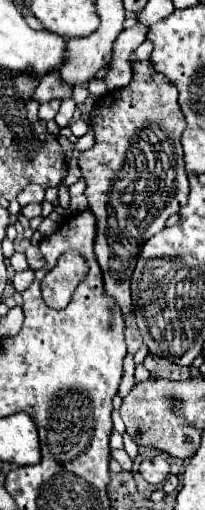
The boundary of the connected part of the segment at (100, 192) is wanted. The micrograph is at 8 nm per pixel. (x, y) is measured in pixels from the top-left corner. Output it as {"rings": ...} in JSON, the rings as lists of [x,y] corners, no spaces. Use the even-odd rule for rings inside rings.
{"rings":[[[133,60],[133,80],[129,86],[107,92],[97,100],[93,108],[93,130],[95,146],[79,154],[79,166],[83,178],[87,180],[85,196],[89,200],[89,210],[97,216],[97,240],[95,254],[103,270],[105,292],[121,306],[123,316],[131,312],[131,290],[129,280],[143,244],[165,228],[165,220],[177,214],[183,204],[187,204],[189,184],[183,166],[181,132],[185,130],[185,116],[177,104],[177,86],[163,74],[159,74],[151,60]]]}

